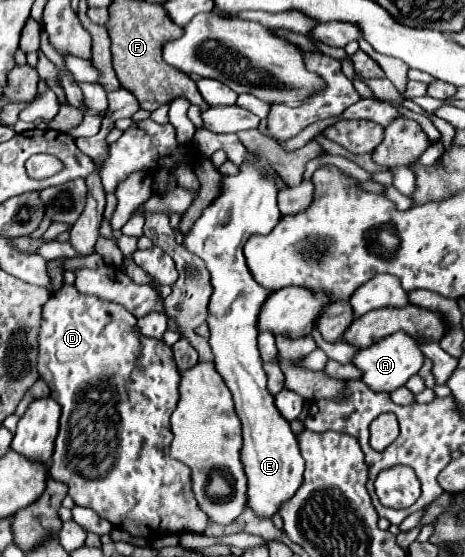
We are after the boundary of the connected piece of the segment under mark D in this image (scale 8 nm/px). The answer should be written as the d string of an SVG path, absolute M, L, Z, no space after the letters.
M63 285L43 305L43 323L41 323L41 329L39 329L39 375L49 385L51 397L61 405L61 429L59 429L59 435L55 439L55 453L53 453L53 459L51 459L53 463L49 467L49 475L57 481L67 483L69 497L75 501L75 505L91 507L95 513L103 515L103 519L111 521L115 527L129 531L131 535L139 535L139 537L147 537L147 539L155 539L155 537L169 535L169 533L181 533L181 531L187 531L187 529L195 531L195 533L205 531L209 517L201 511L201 507L197 505L197 499L193 495L191 469L169 455L171 453L171 441L173 441L169 417L171 417L171 413L173 413L173 409L179 401L177 385L179 385L179 379L181 379L169 345L161 343L159 339L143 337L137 329L137 319L123 305L97 299L95 295L83 295L75 289L75 285Z

